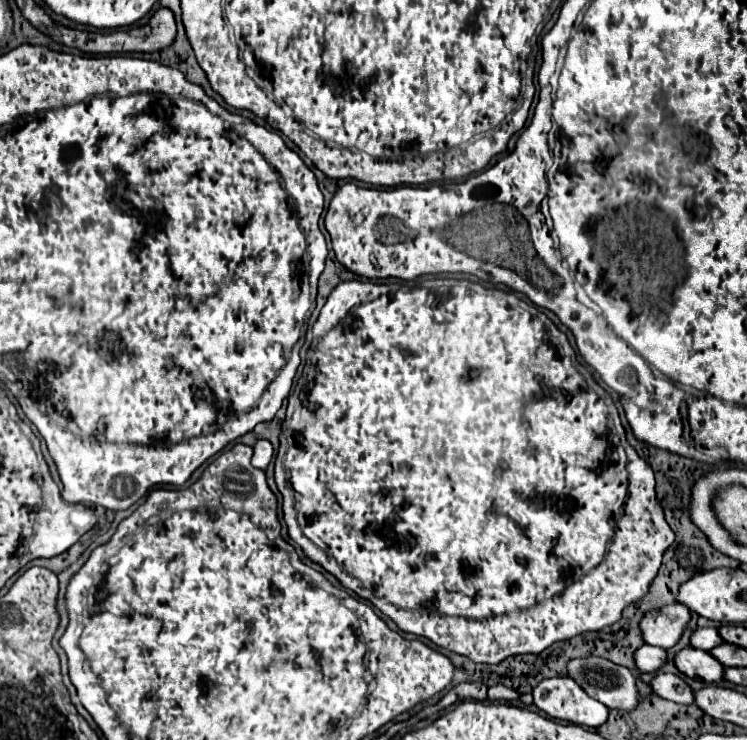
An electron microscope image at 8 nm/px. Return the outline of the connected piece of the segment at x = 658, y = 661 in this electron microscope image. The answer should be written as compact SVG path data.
M644 644L636 650L634 658L636 658L636 666L640 668L640 672L652 674L652 672L658 672L666 664L666 650Z

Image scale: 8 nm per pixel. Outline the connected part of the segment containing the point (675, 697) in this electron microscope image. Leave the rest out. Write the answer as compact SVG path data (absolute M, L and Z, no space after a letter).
M658 672L654 676L654 680L650 682L650 686L660 698L666 698L666 700L672 700L678 704L692 704L694 702L692 688L676 674Z

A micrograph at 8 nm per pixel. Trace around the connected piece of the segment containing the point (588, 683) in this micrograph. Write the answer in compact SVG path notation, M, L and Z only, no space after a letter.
M572 660L568 676L592 698L616 710L634 710L640 704L634 674L610 660Z

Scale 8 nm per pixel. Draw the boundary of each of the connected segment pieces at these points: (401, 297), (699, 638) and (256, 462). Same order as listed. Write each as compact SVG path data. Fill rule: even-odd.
M434 278L434 280L424 280L420 284L436 284L436 286L406 286L406 284L376 284L372 282L340 282L334 292L330 294L330 298L326 300L316 324L312 326L313 341L311 347L307 351L307 361L314 362L316 366L316 376L312 380L306 380L308 384L300 384L302 386L302 398L300 402L291 403L290 397L288 397L288 406L286 410L285 421L291 419L292 422L288 422L288 428L286 428L286 452L282 448L278 452L276 462L276 486L278 490L282 492L284 496L284 502L282 502L282 512L284 512L284 520L288 524L288 534L290 538L302 546L302 550L306 552L306 556L314 562L318 562L324 570L328 570L330 574L334 574L346 588L350 588L352 592L356 592L360 598L366 598L370 600L376 608L380 608L386 616L390 616L396 626L402 630L402 632L410 632L410 634L416 634L416 636L424 636L428 640L432 640L436 646L442 646L450 652L456 652L456 654L462 654L462 656L468 656L470 660L474 662L482 662L482 664L498 664L502 662L504 658L508 656L516 656L516 654L540 654L548 644L554 644L558 640L567 640L574 636L583 634L584 632L600 631L603 628L618 622L622 618L622 612L626 606L630 606L632 602L638 602L642 600L648 590L650 590L650 584L654 582L656 574L658 574L658 568L662 564L662 554L666 552L666 548L674 542L674 532L670 530L670 526L666 524L664 520L664 512L662 508L658 506L656 502L656 490L654 490L654 472L652 468L642 460L638 458L638 454L630 448L628 450L628 456L626 456L626 446L630 446L626 442L626 436L624 436L624 430L620 424L614 424L612 422L613 416L618 414L618 411L614 405L614 402L610 394L601 386L593 383L594 388L588 384L588 379L583 375L582 368L577 362L574 349L571 347L566 335L559 330L559 328L549 319L544 316L544 320L540 318L540 310L532 304L526 304L524 300L516 298L514 294L510 292L504 292L504 290L498 290L498 288L484 288L476 282L470 282L470 280L452 280L452 278Z
M698 628L698 630L692 634L690 644L692 644L694 648L700 648L700 650L710 652L712 648L716 648L716 646L722 644L722 638L720 638L720 634L718 634L716 628Z
M258 440L254 444L254 456L252 456L252 466L254 468L266 468L274 458L274 448L268 440Z

